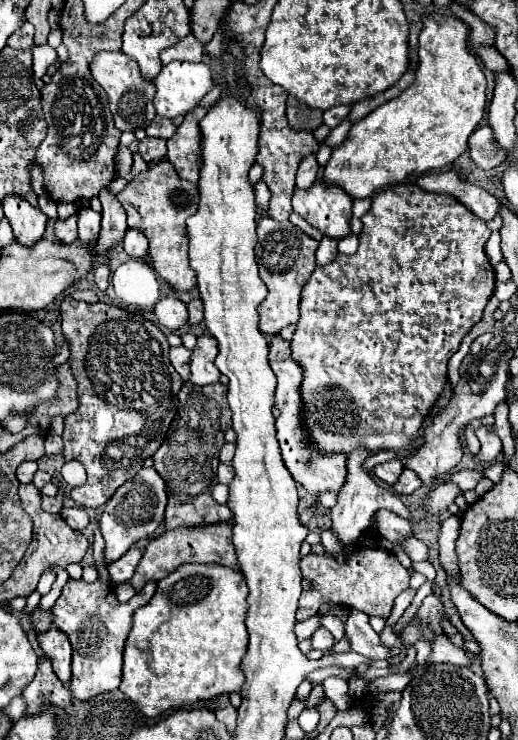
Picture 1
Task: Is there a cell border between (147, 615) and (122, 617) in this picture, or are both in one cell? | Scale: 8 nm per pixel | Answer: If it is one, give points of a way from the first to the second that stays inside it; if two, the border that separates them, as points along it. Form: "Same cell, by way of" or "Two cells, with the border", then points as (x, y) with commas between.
Two cells, with the border (119, 690), (123, 670), (123, 651), (132, 629), (134, 612), (138, 608), (147, 606), (150, 603), (152, 596), (154, 596), (157, 590), (157, 581)

